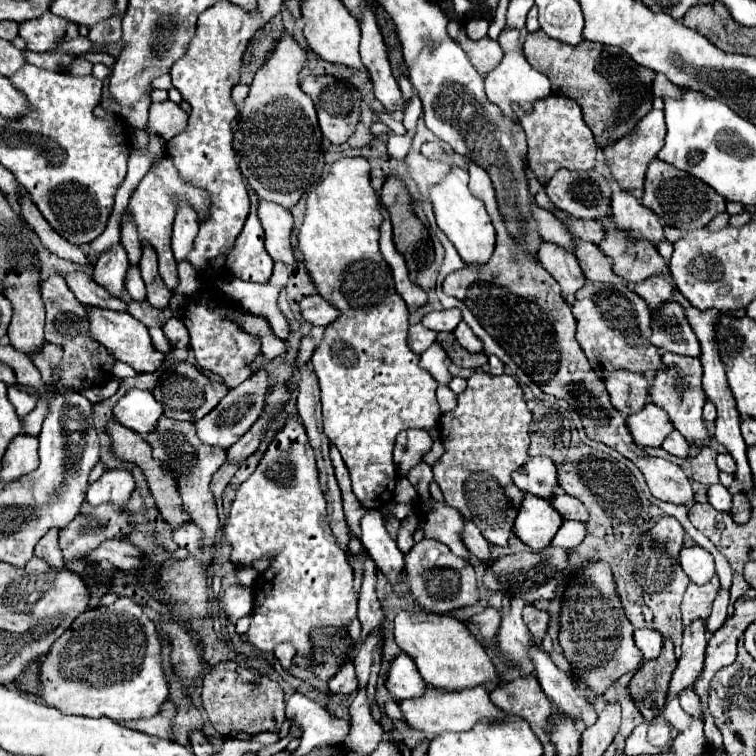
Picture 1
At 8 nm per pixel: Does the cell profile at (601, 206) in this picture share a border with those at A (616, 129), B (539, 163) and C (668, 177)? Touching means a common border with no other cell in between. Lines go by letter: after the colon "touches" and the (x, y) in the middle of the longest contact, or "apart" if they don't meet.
A: apart
B: touches (567, 169)
C: apart

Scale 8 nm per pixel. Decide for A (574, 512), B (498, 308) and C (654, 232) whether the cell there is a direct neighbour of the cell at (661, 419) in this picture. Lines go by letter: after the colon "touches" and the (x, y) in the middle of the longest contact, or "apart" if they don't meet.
A: apart
B: touches (631, 434)
C: apart

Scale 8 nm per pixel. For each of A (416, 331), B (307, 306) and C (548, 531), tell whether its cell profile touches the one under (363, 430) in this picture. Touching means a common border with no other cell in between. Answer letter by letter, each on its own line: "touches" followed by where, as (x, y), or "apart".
A: touches (409, 344)
B: touches (333, 305)
C: apart

